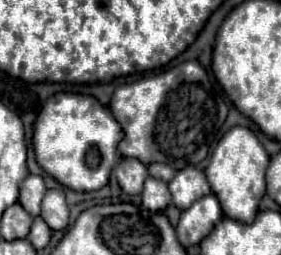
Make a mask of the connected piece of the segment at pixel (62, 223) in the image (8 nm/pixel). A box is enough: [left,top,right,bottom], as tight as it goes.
[41,190,69,230]

